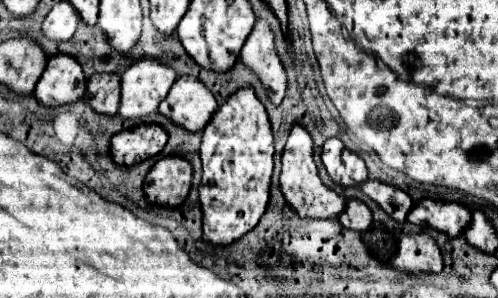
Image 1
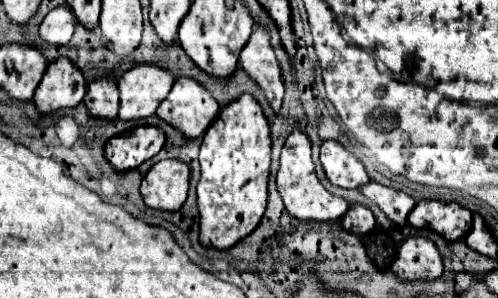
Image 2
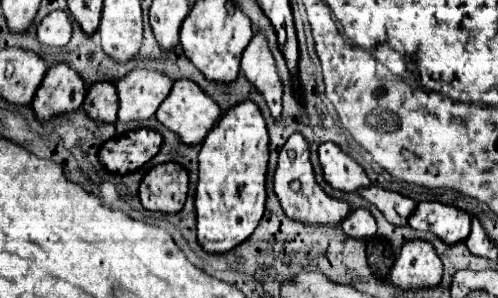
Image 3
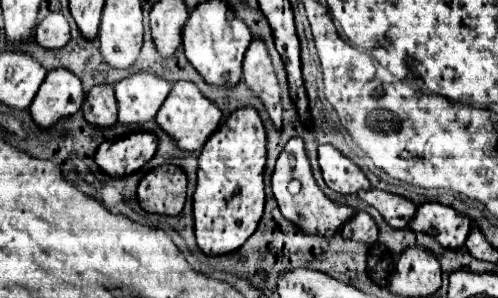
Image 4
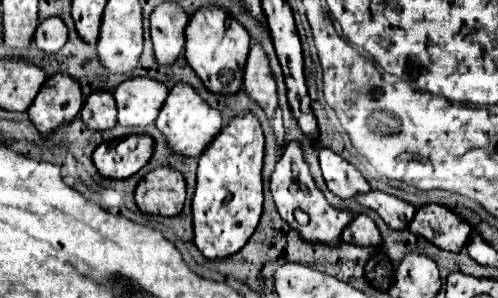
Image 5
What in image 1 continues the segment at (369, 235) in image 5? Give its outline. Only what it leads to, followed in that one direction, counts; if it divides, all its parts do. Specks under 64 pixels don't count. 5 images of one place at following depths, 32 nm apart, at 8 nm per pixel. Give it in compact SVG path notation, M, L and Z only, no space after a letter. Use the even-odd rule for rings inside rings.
M356 198L348 200L348 208L344 208L344 212L338 216L340 224L352 230L366 230L372 224L372 212L370 208Z

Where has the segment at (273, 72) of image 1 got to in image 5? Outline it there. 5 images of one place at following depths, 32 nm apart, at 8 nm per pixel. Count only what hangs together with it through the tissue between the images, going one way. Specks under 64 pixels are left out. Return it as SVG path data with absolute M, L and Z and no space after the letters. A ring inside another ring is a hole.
M252 44L248 52L248 60L244 66L244 88L252 100L256 100L266 116L270 118L270 124L276 132L278 142L284 140L284 128L282 128L282 110L278 104L278 88L276 80L272 76L272 68L268 62L268 56L260 44Z

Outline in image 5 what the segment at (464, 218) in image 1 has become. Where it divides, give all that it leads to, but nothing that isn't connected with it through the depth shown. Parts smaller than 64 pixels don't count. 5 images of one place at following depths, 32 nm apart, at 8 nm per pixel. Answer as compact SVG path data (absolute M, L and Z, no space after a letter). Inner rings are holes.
M424 204L416 210L414 220L408 226L410 232L420 234L448 252L460 252L470 238L470 224L440 204Z

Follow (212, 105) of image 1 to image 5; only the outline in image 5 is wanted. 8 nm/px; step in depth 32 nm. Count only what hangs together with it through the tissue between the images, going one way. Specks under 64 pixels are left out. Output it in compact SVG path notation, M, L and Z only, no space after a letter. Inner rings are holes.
M176 84L170 90L170 94L156 118L156 126L166 136L168 144L172 146L174 152L196 158L204 152L204 148L208 146L208 140L212 140L220 132L222 116L210 104L204 104L204 100L196 92L196 88L190 88L190 84Z

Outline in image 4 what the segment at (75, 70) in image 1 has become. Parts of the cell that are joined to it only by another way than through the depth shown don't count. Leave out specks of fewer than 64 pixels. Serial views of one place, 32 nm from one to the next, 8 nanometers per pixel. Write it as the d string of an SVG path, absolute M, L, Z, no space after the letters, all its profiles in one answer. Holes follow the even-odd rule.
M56 68L48 72L38 94L30 104L32 118L38 126L48 128L56 120L72 116L84 102L84 90L80 78L68 68Z

